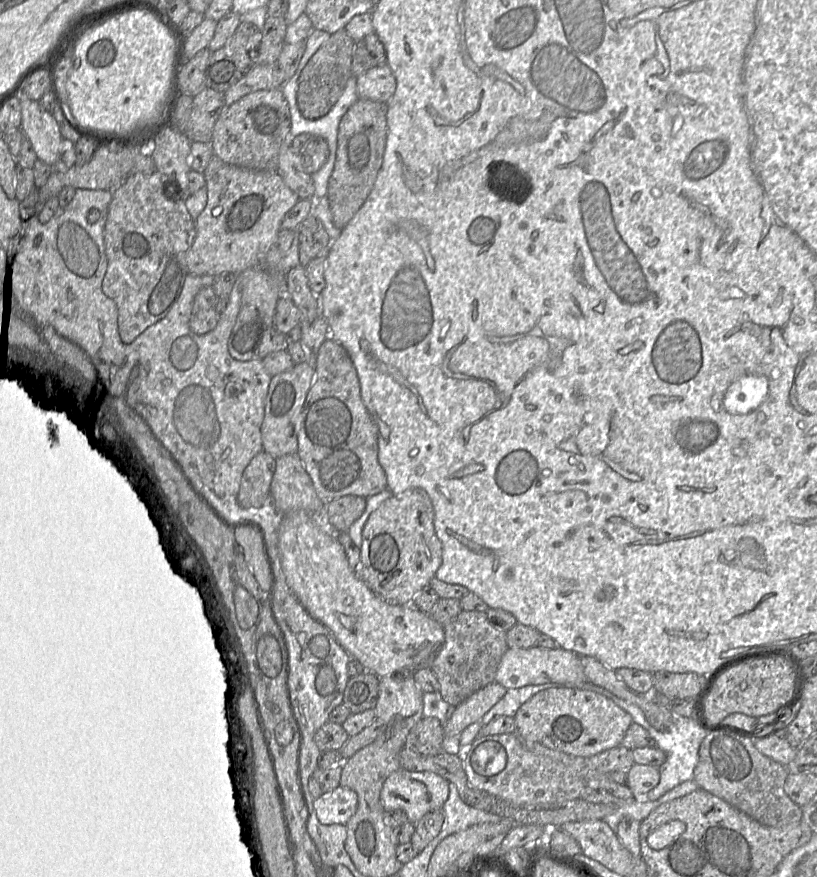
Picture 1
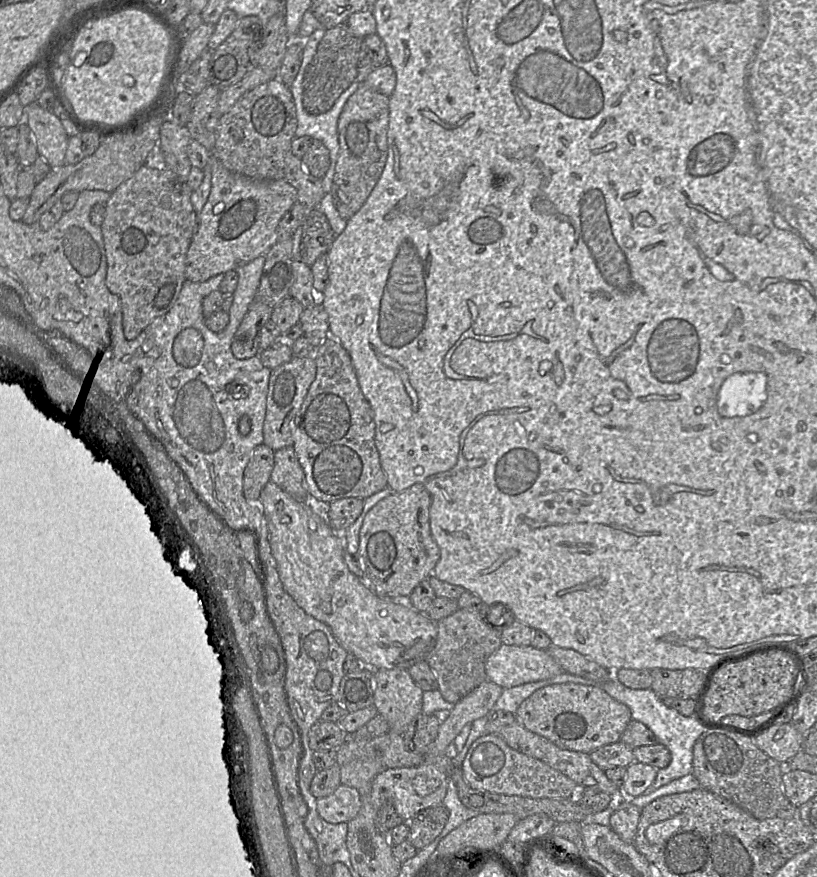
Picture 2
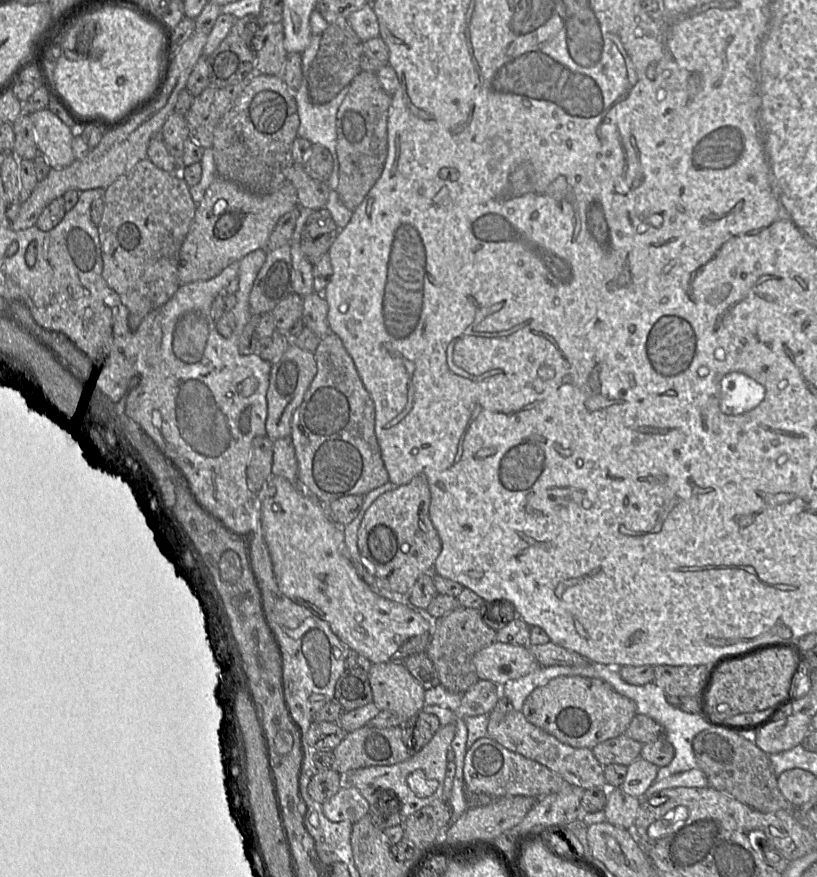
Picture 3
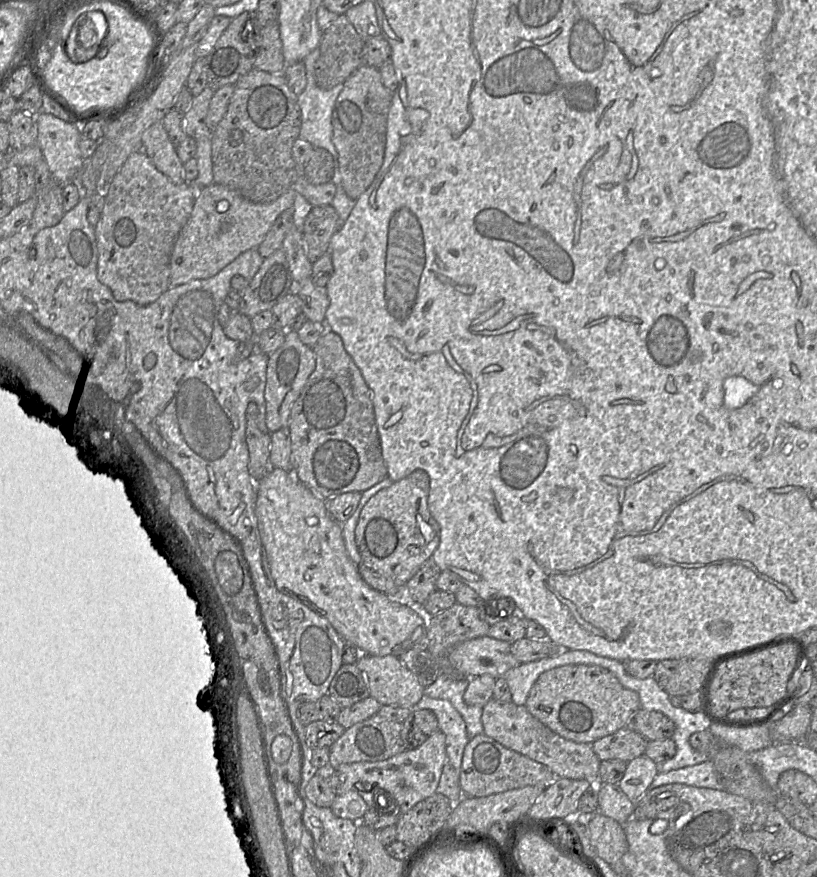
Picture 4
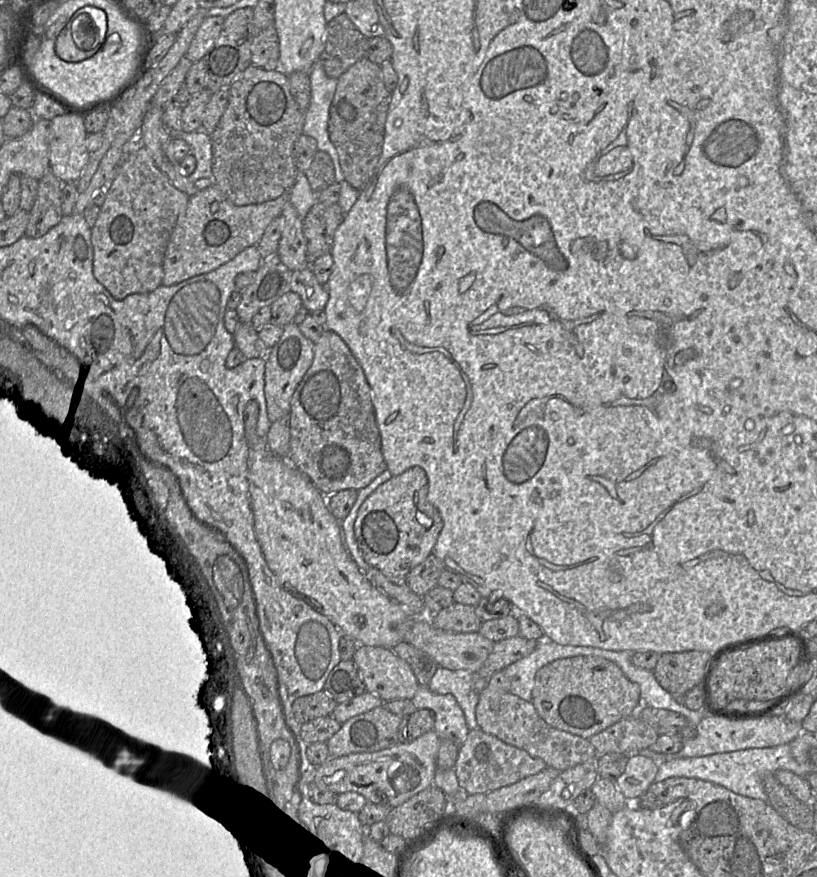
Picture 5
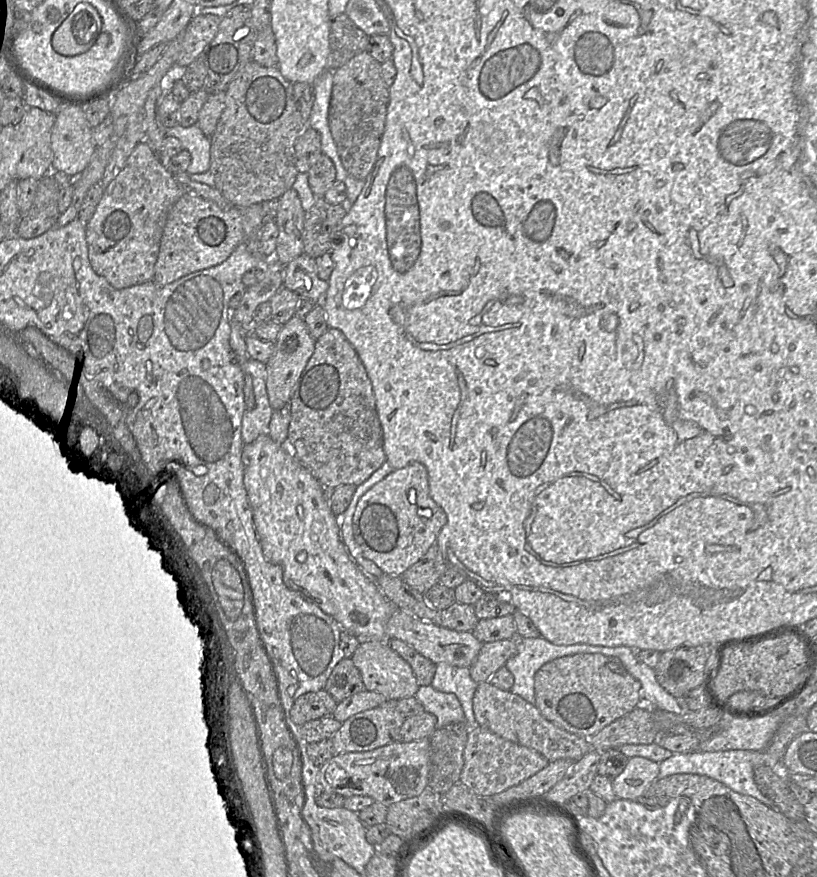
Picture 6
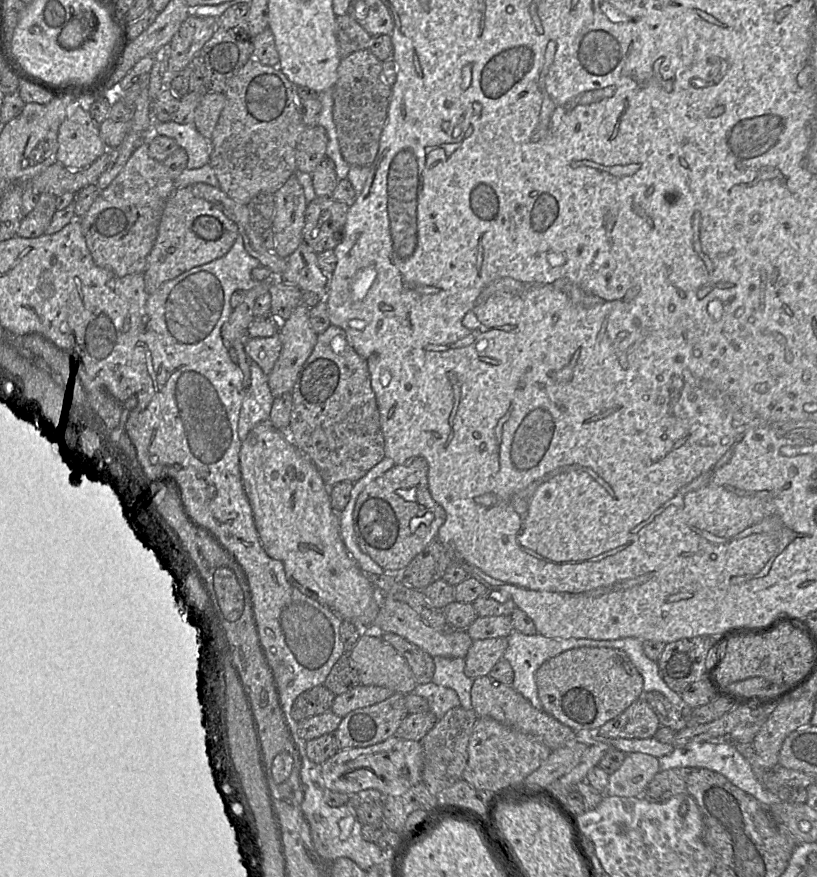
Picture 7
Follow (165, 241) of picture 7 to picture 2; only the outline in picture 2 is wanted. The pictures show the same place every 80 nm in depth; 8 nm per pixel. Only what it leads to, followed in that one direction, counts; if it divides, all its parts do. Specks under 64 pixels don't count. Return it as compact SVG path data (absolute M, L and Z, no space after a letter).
M210 157L211 190L197 217L197 230L186 256L186 279L204 282L228 271L237 271L265 255L278 241L280 220L297 201L297 190L285 179L260 181L226 169Z

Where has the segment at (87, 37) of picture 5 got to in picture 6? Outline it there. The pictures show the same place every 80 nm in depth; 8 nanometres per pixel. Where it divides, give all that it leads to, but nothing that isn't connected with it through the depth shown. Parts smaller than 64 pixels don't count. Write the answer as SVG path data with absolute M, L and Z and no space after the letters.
M79 3L73 12L62 22L52 36L52 46L56 52L64 56L75 56L88 51L96 42L96 33L91 41L80 43L80 27L89 14L88 11L80 10L94 8L89 3Z

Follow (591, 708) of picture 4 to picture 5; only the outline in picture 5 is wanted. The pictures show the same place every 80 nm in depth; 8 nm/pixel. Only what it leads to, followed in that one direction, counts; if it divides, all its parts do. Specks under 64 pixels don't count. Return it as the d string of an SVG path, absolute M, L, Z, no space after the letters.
M576 656L555 660L537 671L531 703L550 726L589 739L618 721L635 715L641 707L641 691L639 685L630 681L612 661L598 656Z

